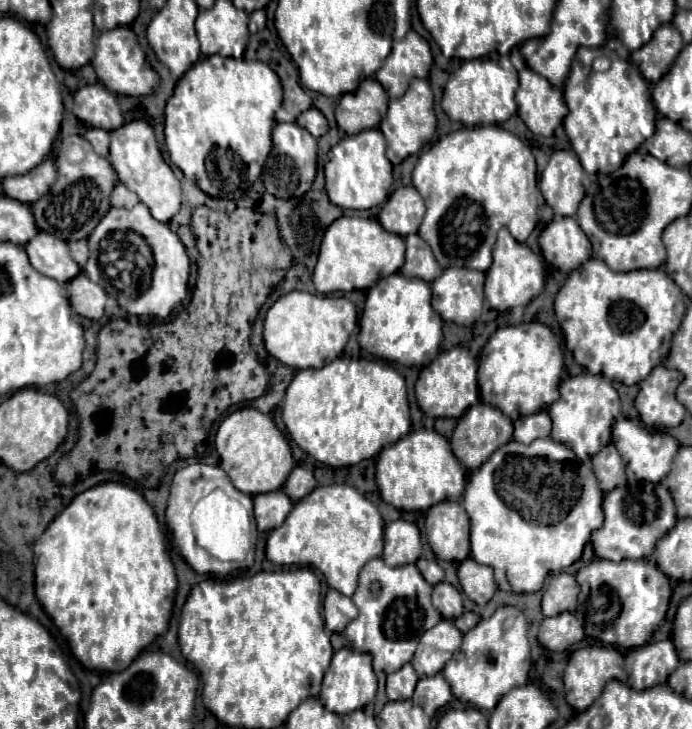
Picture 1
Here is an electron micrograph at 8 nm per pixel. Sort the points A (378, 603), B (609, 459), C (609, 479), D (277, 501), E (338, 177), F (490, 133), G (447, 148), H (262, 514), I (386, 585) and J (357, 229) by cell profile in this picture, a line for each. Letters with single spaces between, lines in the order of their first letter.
A I
B C
D H
E
F G
J

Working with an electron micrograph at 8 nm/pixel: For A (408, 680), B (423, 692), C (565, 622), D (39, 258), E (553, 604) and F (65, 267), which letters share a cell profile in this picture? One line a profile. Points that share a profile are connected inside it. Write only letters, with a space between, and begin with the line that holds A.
A
B
C
D F
E

